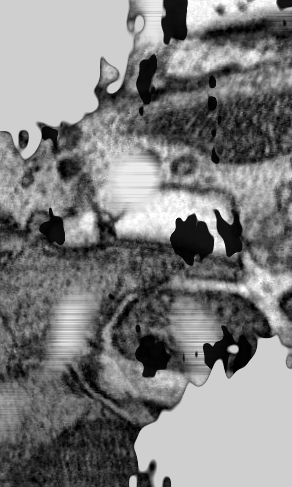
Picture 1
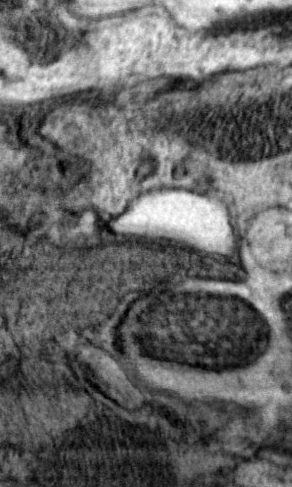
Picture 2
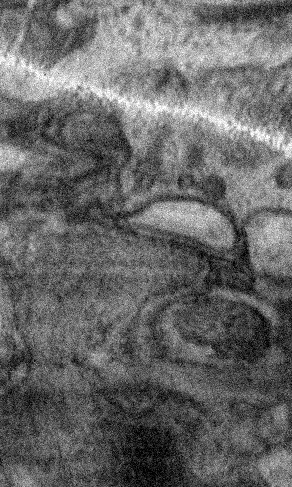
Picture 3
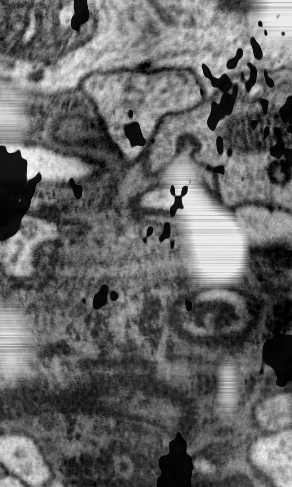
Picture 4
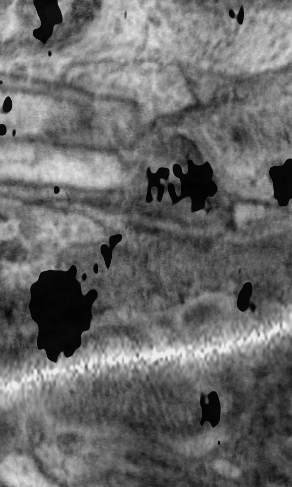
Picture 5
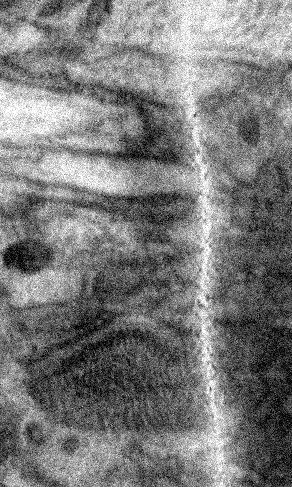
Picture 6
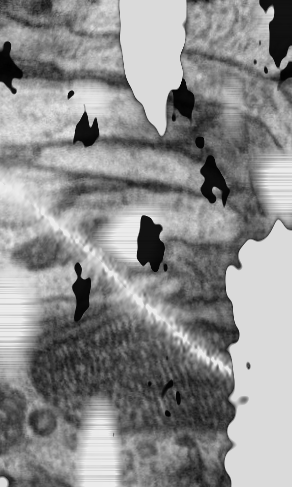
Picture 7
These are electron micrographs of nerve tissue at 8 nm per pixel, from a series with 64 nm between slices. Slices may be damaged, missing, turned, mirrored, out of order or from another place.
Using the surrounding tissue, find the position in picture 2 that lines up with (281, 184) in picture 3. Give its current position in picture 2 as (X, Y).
(276, 180)

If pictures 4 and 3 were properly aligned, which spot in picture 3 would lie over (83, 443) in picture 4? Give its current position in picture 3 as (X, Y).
(85, 459)

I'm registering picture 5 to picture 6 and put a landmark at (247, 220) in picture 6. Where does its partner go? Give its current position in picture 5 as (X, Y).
(244, 224)

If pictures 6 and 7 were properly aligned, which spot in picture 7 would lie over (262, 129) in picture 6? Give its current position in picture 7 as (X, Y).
(251, 136)

